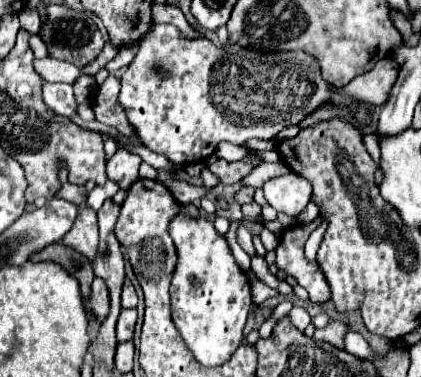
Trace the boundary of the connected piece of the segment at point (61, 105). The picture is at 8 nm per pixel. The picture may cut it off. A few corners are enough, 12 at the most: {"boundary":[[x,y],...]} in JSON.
{"boundary":[[43,83],[45,105],[65,117],[75,115],[73,87]]}

